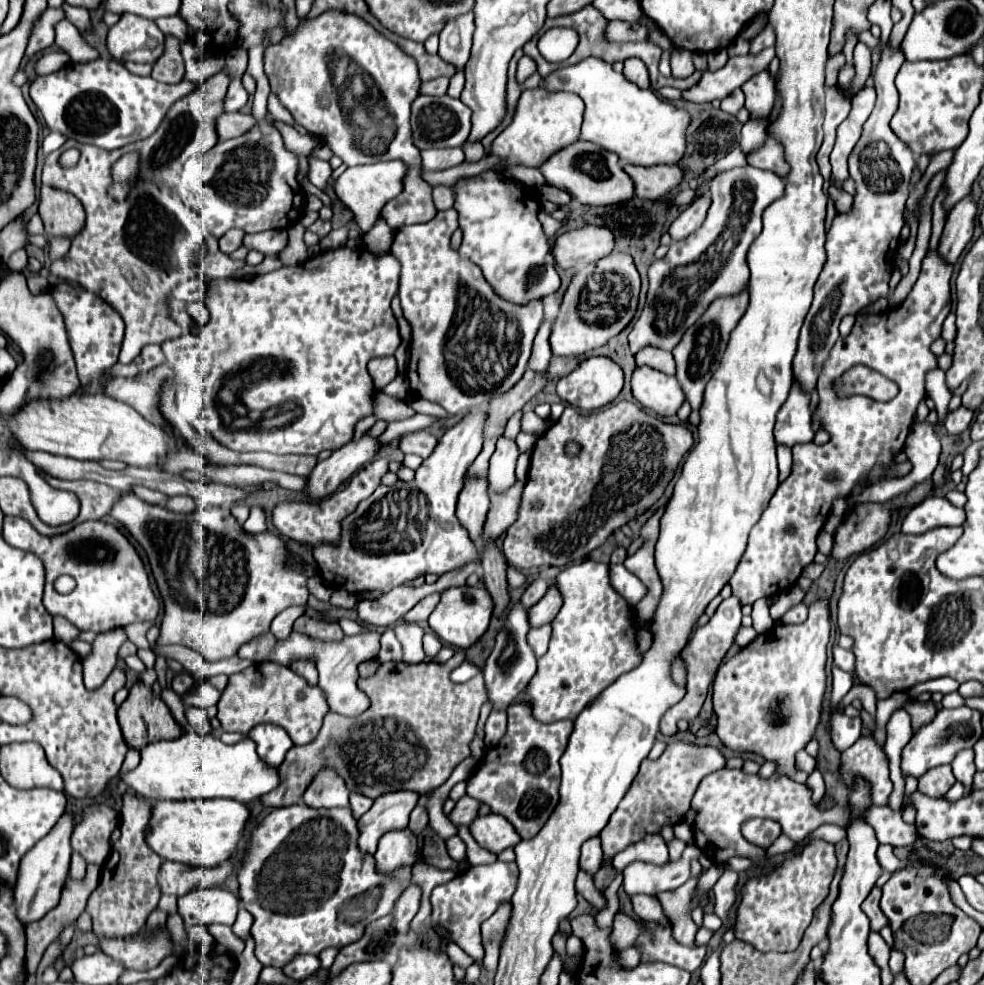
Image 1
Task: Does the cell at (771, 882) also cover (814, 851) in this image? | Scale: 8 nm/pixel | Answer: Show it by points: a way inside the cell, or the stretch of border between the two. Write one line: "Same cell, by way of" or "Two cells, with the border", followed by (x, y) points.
Same cell, by way of (786, 876)

